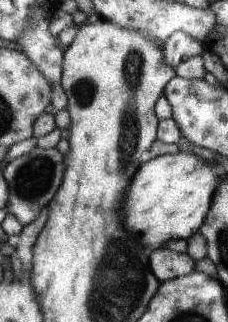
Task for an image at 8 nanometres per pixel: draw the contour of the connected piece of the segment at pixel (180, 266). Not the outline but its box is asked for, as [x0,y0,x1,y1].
[150,247,195,283]

